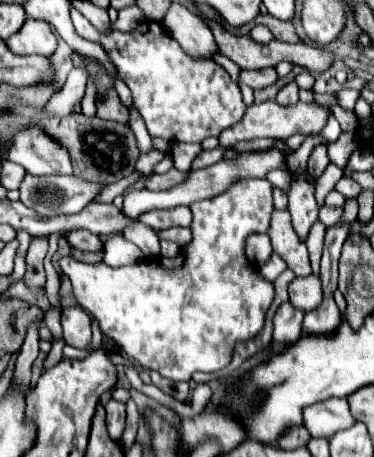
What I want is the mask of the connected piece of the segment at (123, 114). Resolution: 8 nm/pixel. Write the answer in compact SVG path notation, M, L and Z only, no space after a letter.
M109 93L109 101L103 101L101 105L97 105L97 117L115 121L121 125L129 125L129 111L121 105L117 93Z

